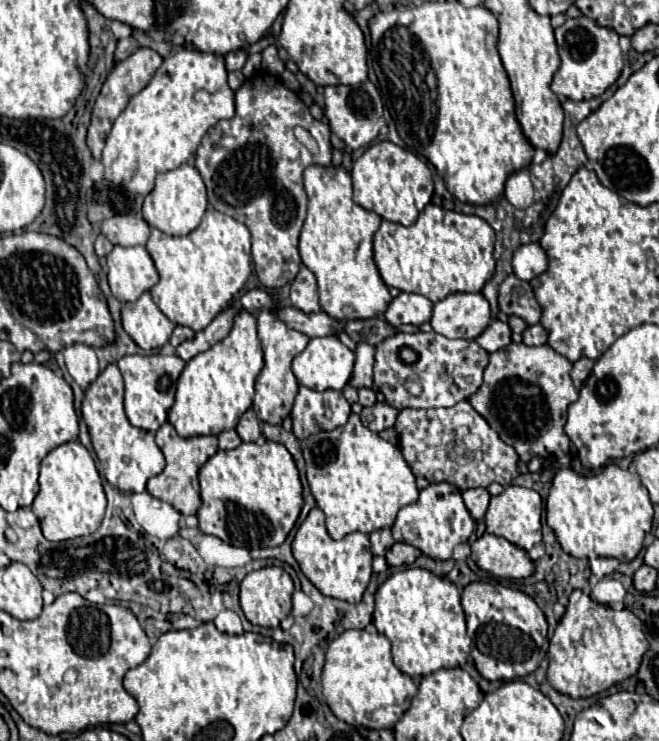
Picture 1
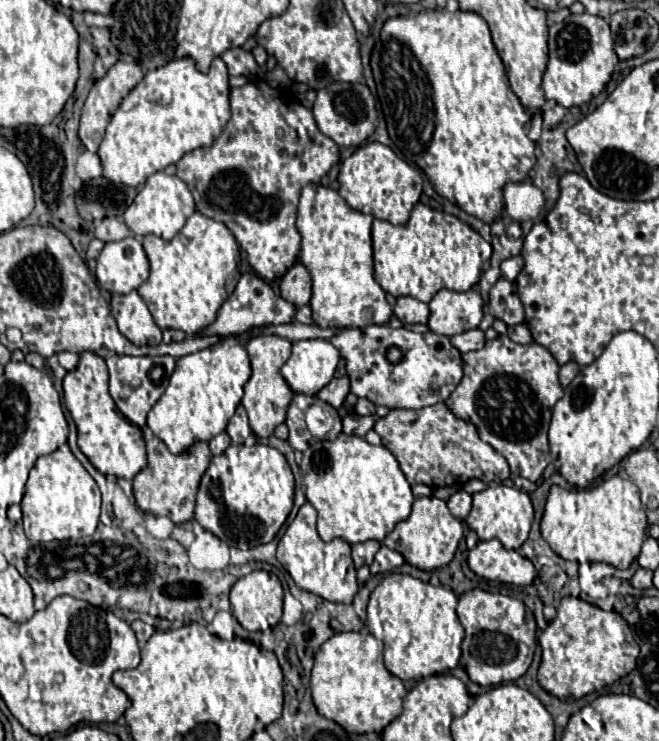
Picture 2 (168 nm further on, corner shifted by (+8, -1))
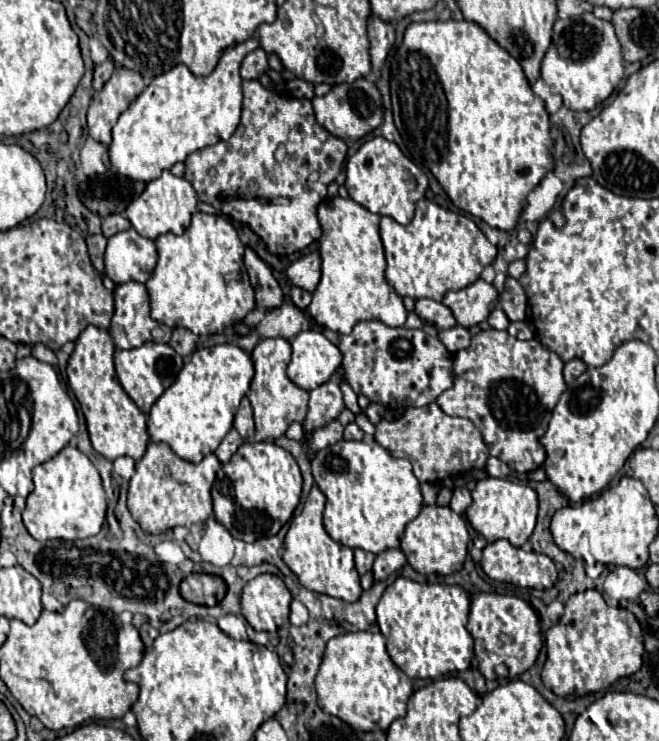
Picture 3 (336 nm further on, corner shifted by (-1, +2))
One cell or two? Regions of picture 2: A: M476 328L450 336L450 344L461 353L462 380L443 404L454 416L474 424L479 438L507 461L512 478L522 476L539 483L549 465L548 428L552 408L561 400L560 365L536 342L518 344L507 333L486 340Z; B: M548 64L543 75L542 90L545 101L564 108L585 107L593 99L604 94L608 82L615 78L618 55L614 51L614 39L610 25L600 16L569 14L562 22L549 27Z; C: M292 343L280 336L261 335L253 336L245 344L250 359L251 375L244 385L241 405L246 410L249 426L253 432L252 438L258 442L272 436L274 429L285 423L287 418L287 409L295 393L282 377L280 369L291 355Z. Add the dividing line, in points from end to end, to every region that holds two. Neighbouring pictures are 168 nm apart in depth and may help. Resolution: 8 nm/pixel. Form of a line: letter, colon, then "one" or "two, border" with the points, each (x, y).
A: two, border (486, 340), (478, 349), (461, 353)
B: one
C: one

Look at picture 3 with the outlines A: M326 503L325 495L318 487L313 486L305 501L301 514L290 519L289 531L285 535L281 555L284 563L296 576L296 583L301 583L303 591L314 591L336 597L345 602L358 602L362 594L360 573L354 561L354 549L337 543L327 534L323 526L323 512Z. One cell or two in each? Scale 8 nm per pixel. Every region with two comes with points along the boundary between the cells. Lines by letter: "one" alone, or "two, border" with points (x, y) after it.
A: one

